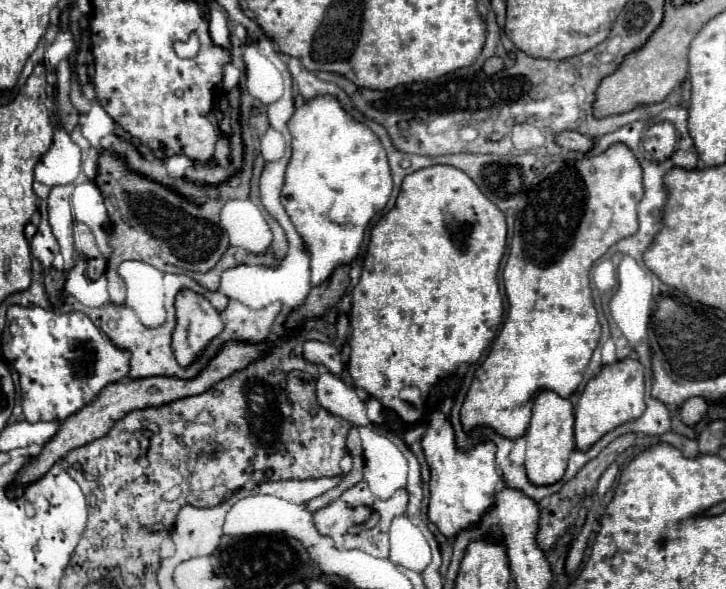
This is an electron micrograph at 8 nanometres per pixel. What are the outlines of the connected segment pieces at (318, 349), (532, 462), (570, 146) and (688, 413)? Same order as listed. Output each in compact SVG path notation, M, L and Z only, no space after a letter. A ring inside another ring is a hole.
M304 342L304 360L308 362L316 362L326 366L332 374L340 374L342 372L342 358L340 352L332 346L332 344L324 344L324 342Z
M542 390L532 408L532 420L526 432L526 474L534 486L550 486L562 480L566 462L576 449L574 438L574 406L552 390Z
M568 130L560 132L556 136L556 142L566 150L576 150L576 152L590 152L594 146L592 138L580 134L580 132L568 132Z
M690 398L680 408L680 418L686 426L696 426L706 414L706 400L704 398Z

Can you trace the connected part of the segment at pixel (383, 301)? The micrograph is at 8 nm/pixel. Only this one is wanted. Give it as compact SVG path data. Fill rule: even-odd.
M428 166L422 170L416 170L412 174L408 174L402 180L402 188L400 194L396 198L396 206L384 214L378 224L372 228L370 234L370 244L368 244L368 252L366 252L366 260L362 266L362 276L358 280L358 284L352 290L352 310L350 310L350 360L348 360L348 372L354 380L356 388L362 388L364 392L368 392L368 396L376 398L382 402L384 408L394 410L406 424L416 424L420 422L424 410L420 402L404 402L400 398L400 392L404 388L418 388L422 392L422 398L428 396L428 392L434 388L434 384L448 376L454 374L458 370L460 364L476 364L480 360L480 356L484 354L484 350L490 346L490 342L496 336L496 330L502 322L502 296L498 294L498 266L500 260L504 256L504 248L506 248L506 220L504 214L492 204L488 202L488 198L478 190L478 186L472 182L472 178L468 178L468 174L464 174L462 170L454 168L454 166Z

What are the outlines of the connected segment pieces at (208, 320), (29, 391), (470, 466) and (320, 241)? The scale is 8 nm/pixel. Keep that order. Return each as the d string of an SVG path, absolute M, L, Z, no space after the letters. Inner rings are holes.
M184 288L176 294L174 308L176 308L176 328L172 332L172 350L174 350L178 364L188 366L202 354L206 344L222 332L224 322L220 318L220 312L202 294L196 294L188 288Z
M12 306L6 316L2 354L20 376L22 410L28 422L66 420L90 404L106 384L128 378L130 352L118 348L84 312L56 316L38 306Z
M432 412L428 430L422 438L422 448L426 462L430 466L430 502L428 518L438 526L438 530L448 538L456 538L458 532L478 526L482 516L494 506L496 484L500 484L500 474L496 472L494 456L496 446L484 442L468 452L460 452L454 442L454 430L442 412Z
M332 96L304 102L288 126L294 140L282 204L310 254L310 284L320 286L338 266L358 256L368 222L392 194L392 174L378 136L352 120Z

